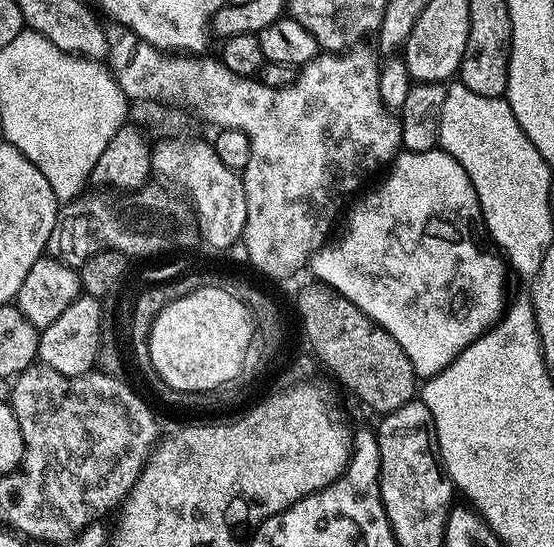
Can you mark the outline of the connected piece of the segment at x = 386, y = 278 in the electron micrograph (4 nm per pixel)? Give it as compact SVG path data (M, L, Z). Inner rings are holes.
M441 147L419 153L402 151L394 158L390 171L390 178L380 182L378 189L372 190L367 197L359 196L357 198L359 201L355 203L354 210L351 211L350 218L346 221L346 234L343 235L342 241L336 242L335 245L330 243L318 249L310 269L318 276L315 278L321 284L329 285L339 297L345 297L360 311L364 311L370 316L375 326L381 332L383 329L395 341L393 344L404 351L404 355L410 361L411 370L415 374L419 373L422 379L429 379L436 376L441 369L447 369L474 340L483 337L493 325L502 320L504 310L508 305L506 303L506 269L508 271L508 265L501 252L489 253L488 250L481 249L474 242L474 236L477 235L478 229L480 233L484 225L482 208L464 167L460 167L460 163L456 163L456 159L452 159L452 155L445 153Z

